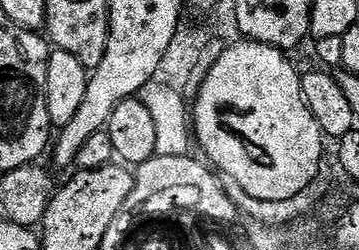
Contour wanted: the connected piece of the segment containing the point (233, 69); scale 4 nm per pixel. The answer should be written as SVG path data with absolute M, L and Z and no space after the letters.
M239 39L236 45L233 45L233 43L228 44L224 54L221 55L221 59L217 60L213 69L209 71L209 75L206 76L205 83L201 84L200 93L193 100L193 137L197 142L198 148L199 145L203 148L204 154L202 153L202 156L222 176L229 176L235 179L249 195L253 195L254 198L259 200L290 199L299 191L304 191L305 187L309 186L309 183L313 183L313 179L321 173L319 164L323 161L323 144L325 144L325 138L321 127L317 123L317 119L313 119L313 111L309 111L309 107L305 103L303 79L300 70L295 70L291 66L290 59L287 57L290 56L284 50L275 49L272 45L262 45L260 41Z

